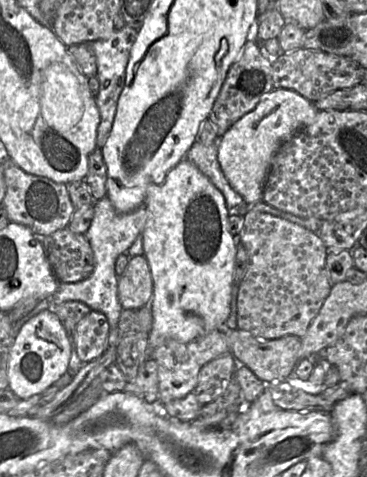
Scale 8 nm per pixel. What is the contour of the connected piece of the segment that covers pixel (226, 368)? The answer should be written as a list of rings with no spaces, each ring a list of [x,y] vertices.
[[[230,352],[209,361],[200,369],[193,393],[201,405],[211,403],[223,394],[238,364],[240,362]]]

